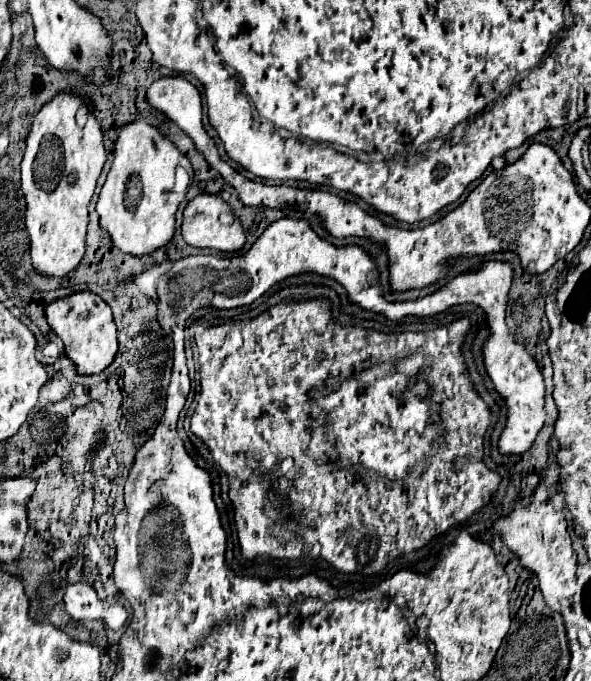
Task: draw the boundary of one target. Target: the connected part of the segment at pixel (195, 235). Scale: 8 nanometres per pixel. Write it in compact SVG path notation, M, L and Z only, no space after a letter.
M200 194L196 198L192 198L184 210L184 222L182 222L182 238L196 248L214 248L220 252L236 252L246 244L246 236L244 236L244 228L240 224L238 218L234 218L232 224L222 224L220 216L232 212L230 206L214 194Z

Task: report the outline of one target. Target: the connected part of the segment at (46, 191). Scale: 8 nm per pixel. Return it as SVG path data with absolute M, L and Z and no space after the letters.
M62 92L54 100L50 100L34 118L32 130L26 140L26 152L22 160L22 192L26 198L26 212L24 222L30 234L30 254L32 266L42 276L56 276L64 278L74 272L84 256L86 244L86 224L88 224L88 204L94 196L98 178L106 164L106 150L102 142L100 122L88 112L86 122L78 120L78 112L84 100L72 92Z

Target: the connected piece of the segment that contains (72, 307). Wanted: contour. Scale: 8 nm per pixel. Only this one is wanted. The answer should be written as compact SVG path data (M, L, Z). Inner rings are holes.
M76 292L68 298L56 300L46 306L46 318L56 336L64 342L64 354L74 362L76 372L82 376L100 374L108 368L118 352L116 324L110 306L92 292Z

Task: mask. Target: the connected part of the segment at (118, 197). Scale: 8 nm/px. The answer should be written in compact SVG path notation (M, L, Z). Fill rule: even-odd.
M136 120L120 128L114 148L114 164L96 204L100 226L110 234L110 240L118 250L132 256L146 256L174 238L176 210L186 195L170 192L178 166L192 172L190 160L154 126Z

